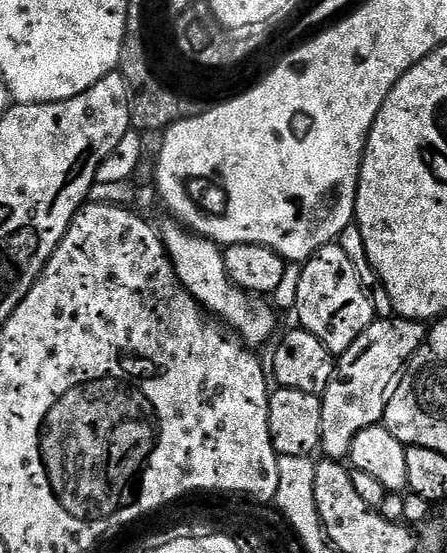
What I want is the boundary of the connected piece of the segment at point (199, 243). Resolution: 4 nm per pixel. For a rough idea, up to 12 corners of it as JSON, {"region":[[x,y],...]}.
{"region":[[176,221],[159,227],[181,284],[246,347],[278,312],[233,284],[222,248]]}

